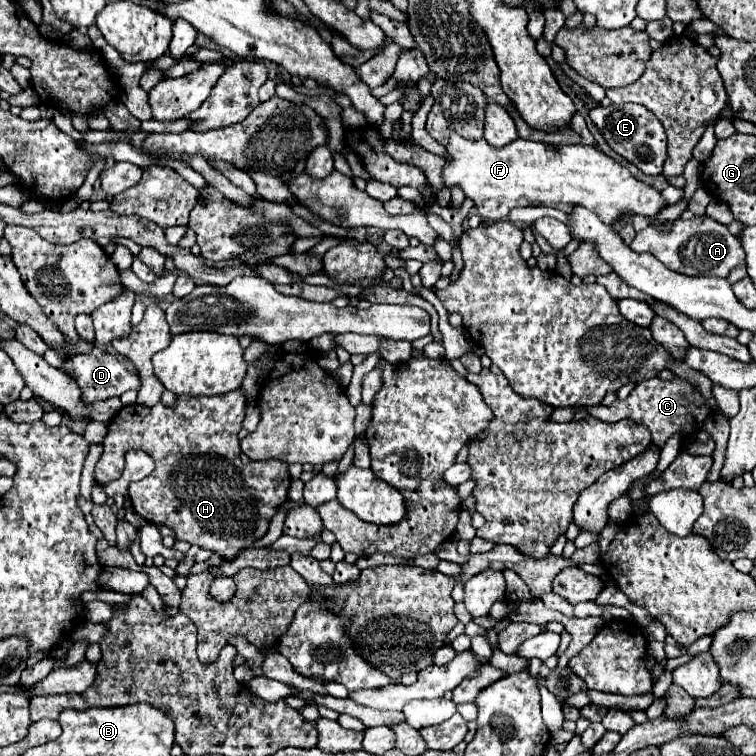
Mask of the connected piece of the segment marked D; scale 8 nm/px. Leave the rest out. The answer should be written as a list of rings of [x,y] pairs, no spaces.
[[[97,345],[85,355],[75,355],[71,359],[67,359],[63,371],[77,383],[77,387],[83,393],[83,403],[87,403],[87,405],[109,399],[109,397],[121,397],[129,389],[139,389],[139,375],[127,371],[127,367],[121,361],[117,361],[113,355],[109,355],[107,351],[103,351]]]

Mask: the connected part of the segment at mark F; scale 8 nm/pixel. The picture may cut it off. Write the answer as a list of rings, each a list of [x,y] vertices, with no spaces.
[[[451,133],[447,139],[447,145],[445,145],[445,153],[447,153],[443,157],[445,165],[443,165],[443,173],[441,173],[443,185],[447,189],[459,187],[465,193],[465,197],[475,201],[477,213],[487,221],[505,219],[513,207],[547,206],[569,213],[573,205],[581,205],[581,207],[587,207],[589,211],[593,211],[601,221],[607,221],[607,223],[613,223],[623,213],[631,211],[635,215],[649,217],[651,223],[657,225],[661,221],[657,221],[655,215],[659,213],[661,207],[667,205],[659,191],[637,181],[629,173],[629,169],[621,167],[617,161],[603,155],[601,151],[595,151],[595,147],[591,147],[591,145],[559,145],[557,147],[557,145],[535,143],[535,141],[517,137],[515,141],[511,141],[505,147],[493,147],[485,139],[469,141],[469,139],[459,137],[457,133]]]

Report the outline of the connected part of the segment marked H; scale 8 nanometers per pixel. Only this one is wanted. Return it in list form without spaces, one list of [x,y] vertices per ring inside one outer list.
[[[239,389],[235,393],[225,393],[223,397],[199,397],[199,401],[195,401],[195,397],[179,397],[173,407],[163,407],[163,403],[153,407],[121,407],[121,411],[109,421],[109,431],[103,441],[105,449],[95,467],[95,479],[101,485],[119,479],[125,465],[125,453],[131,449],[149,453],[155,461],[153,473],[129,485],[135,513],[149,523],[167,525],[177,541],[187,541],[201,549],[221,553],[225,559],[233,559],[245,545],[251,545],[267,533],[269,521],[277,511],[277,505],[287,499],[291,483],[287,465],[281,461],[253,461],[241,451],[237,433],[241,431],[243,417],[245,397]]]

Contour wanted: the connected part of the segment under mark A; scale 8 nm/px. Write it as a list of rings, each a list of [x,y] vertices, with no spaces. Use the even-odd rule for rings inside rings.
[[[693,217],[693,219],[675,219],[671,229],[661,231],[655,225],[639,231],[631,243],[631,249],[655,255],[671,271],[691,275],[691,277],[727,277],[735,267],[745,265],[745,253],[739,245],[739,239],[731,235],[727,225],[711,217]]]

